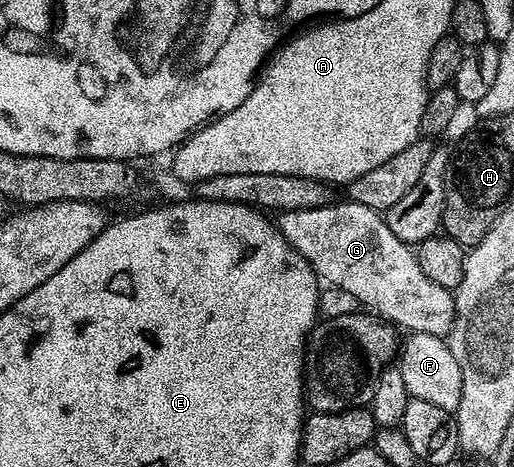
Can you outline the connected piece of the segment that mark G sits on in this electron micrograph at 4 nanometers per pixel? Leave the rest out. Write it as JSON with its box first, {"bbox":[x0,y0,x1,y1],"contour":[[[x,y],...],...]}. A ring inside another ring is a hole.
{"bbox":[277,200,455,335],"contour":[[[335,200],[321,208],[282,211],[277,218],[279,231],[326,285],[328,282],[344,290],[372,315],[396,328],[404,326],[411,334],[446,335],[455,319],[454,293],[425,273],[420,255],[389,232],[389,224],[380,211],[342,201]]]}

